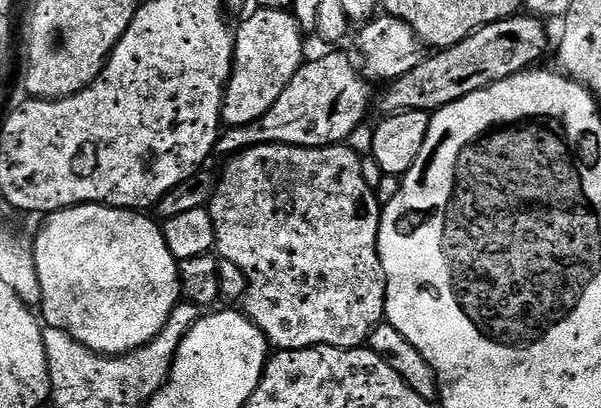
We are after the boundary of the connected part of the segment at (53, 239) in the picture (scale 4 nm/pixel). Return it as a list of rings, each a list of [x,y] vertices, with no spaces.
[[[80,203],[77,207],[68,207],[62,211],[50,211],[44,216],[45,224],[37,231],[37,237],[32,240],[35,269],[38,275],[39,315],[48,326],[63,329],[75,341],[79,341],[87,349],[100,355],[125,355],[129,351],[147,345],[167,325],[171,313],[176,309],[181,293],[181,269],[179,260],[173,256],[165,240],[162,224],[156,218],[150,217],[137,209],[123,207],[106,207],[103,203]]]

